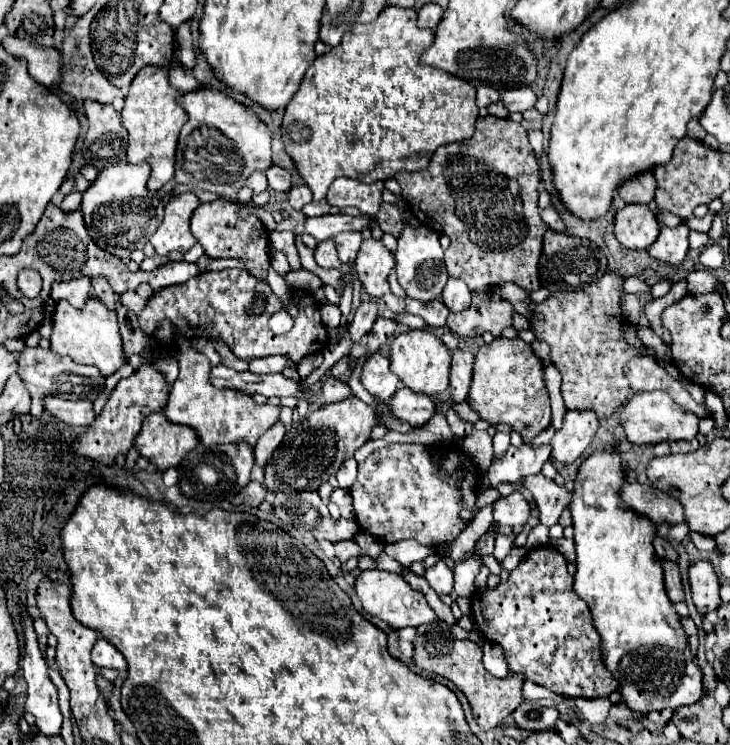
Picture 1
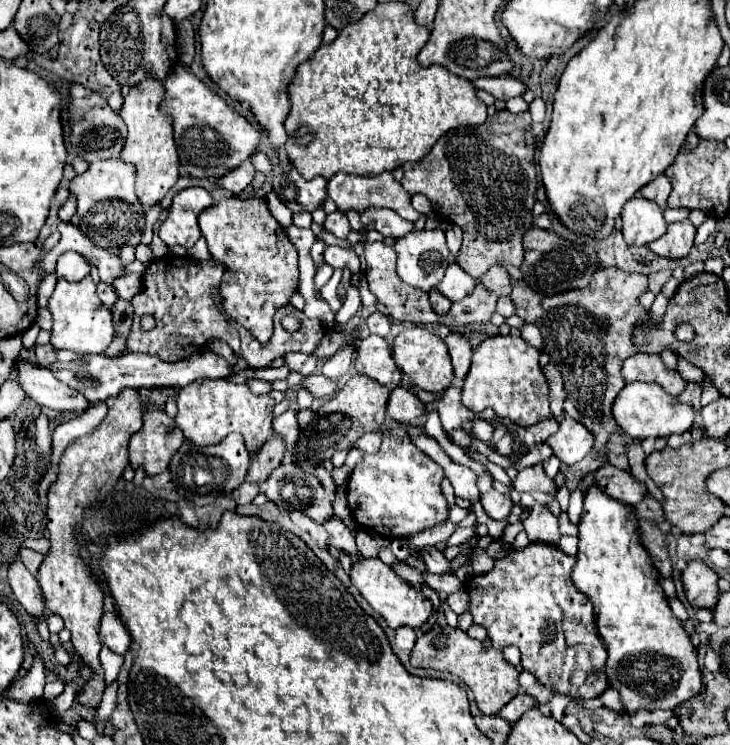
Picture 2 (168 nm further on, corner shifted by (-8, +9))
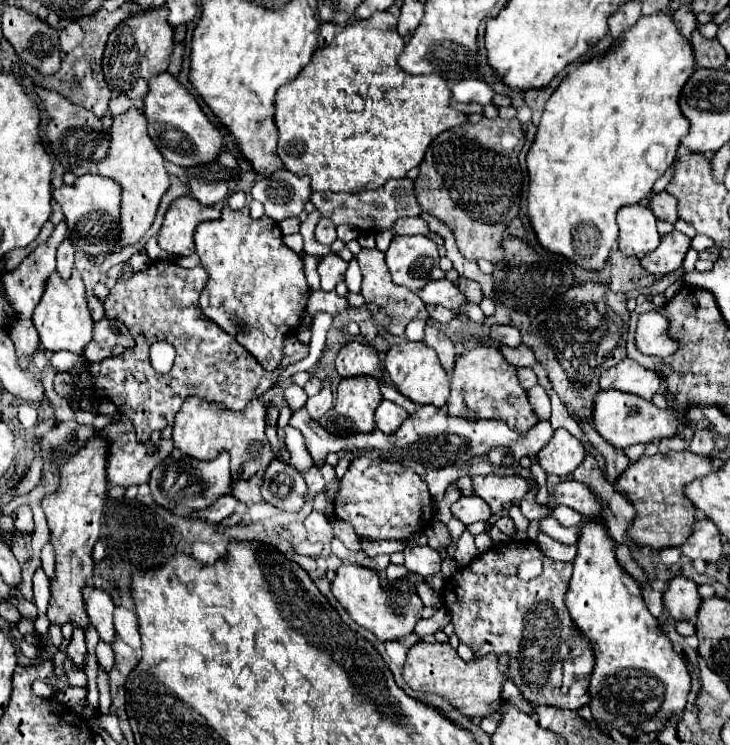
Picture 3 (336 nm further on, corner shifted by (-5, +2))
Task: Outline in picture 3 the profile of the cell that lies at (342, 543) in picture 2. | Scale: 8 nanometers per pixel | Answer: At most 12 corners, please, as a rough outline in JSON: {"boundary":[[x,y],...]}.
{"boundary":[[313,511],[305,519],[307,539],[331,543],[331,521]]}

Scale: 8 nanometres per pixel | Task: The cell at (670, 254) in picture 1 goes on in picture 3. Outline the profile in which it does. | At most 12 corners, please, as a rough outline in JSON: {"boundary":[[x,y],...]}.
{"boundary":[[679,231],[641,259],[655,275],[681,267],[691,239]]}

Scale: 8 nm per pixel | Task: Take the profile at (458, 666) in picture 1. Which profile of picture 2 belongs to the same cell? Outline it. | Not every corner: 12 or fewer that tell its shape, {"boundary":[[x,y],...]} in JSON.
{"boundary":[[434,624],[410,664],[446,670],[474,692],[482,714],[518,694],[502,650]]}

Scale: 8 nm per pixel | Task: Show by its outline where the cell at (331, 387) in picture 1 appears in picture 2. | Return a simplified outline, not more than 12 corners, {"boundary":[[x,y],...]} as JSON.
{"boundary":[[322,374],[302,380],[314,398],[330,398],[336,382]]}

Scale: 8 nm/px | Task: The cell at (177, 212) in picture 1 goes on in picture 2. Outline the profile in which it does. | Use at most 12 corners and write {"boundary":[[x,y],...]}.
{"boundary":[[204,188],[180,190],[158,230],[168,246],[192,248],[198,216],[214,198]]}

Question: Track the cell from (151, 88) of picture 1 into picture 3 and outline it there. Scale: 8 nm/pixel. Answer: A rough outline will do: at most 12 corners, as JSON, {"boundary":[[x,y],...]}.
{"boundary":[[137,107],[117,115],[99,173],[123,187],[121,245],[151,227],[169,173]]}

